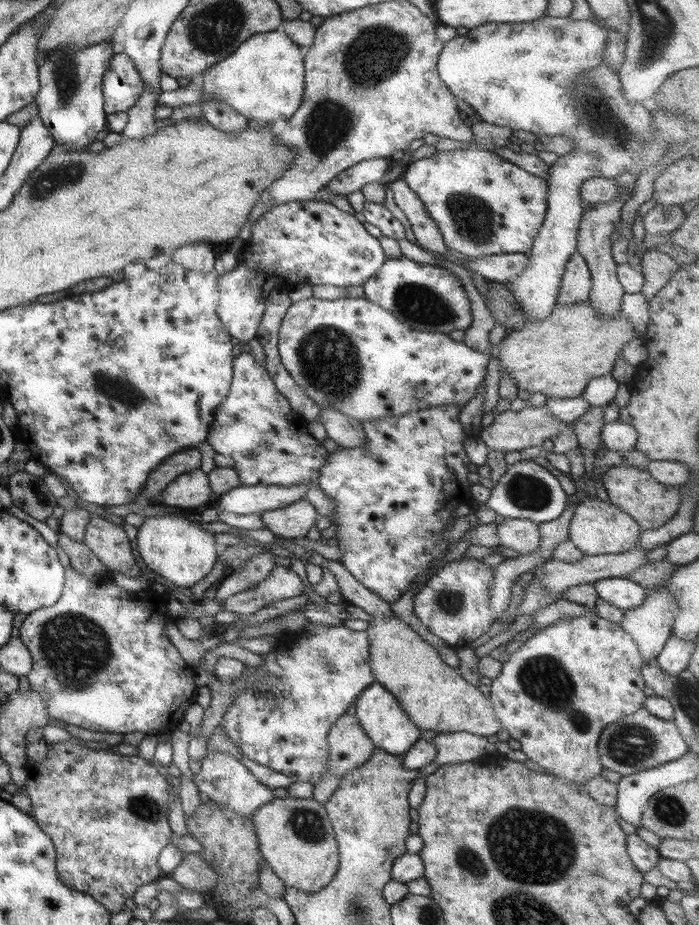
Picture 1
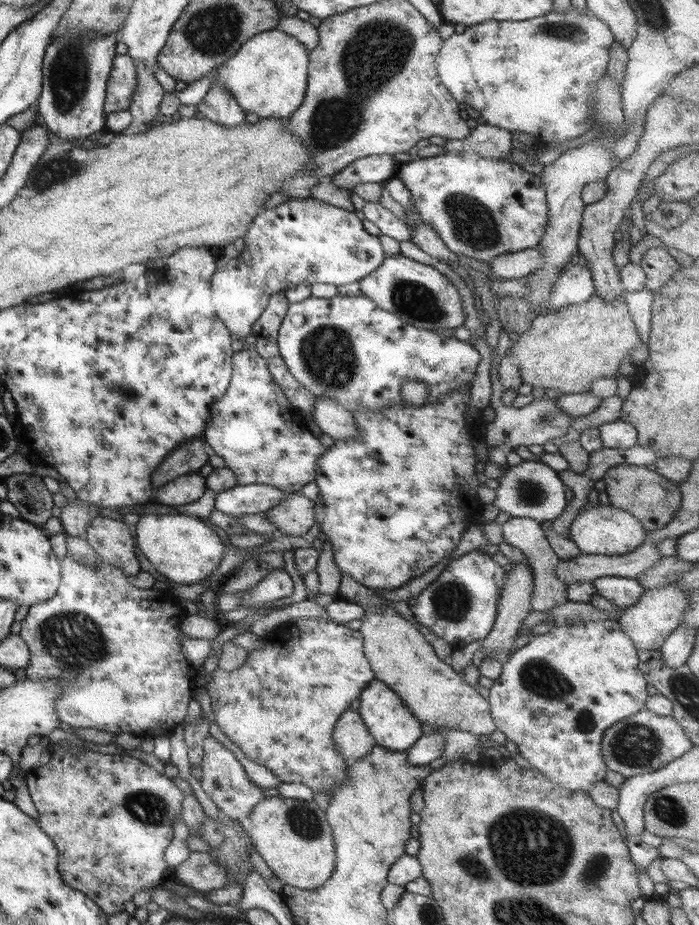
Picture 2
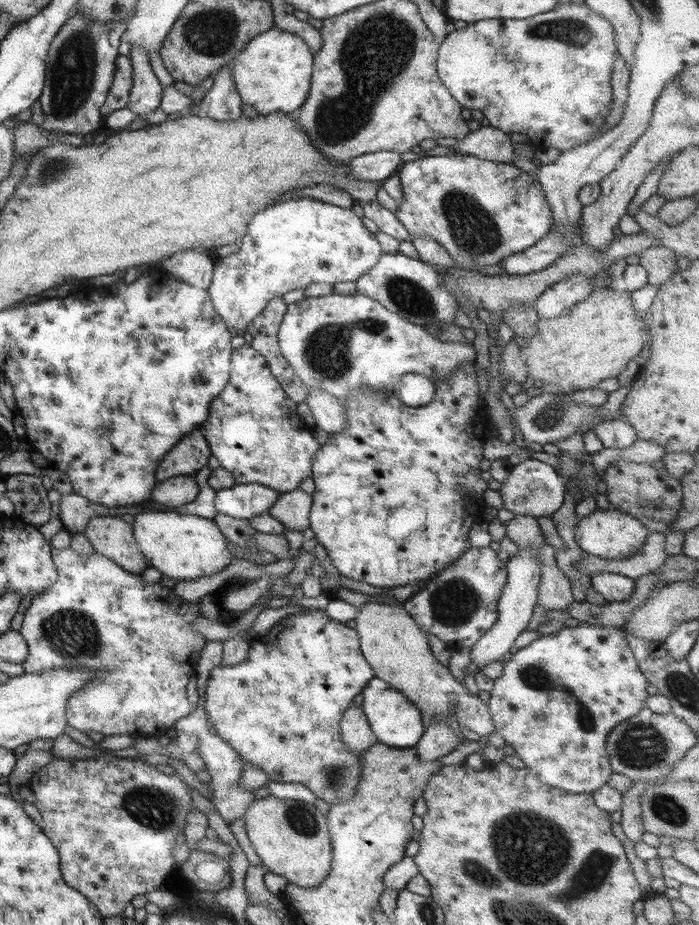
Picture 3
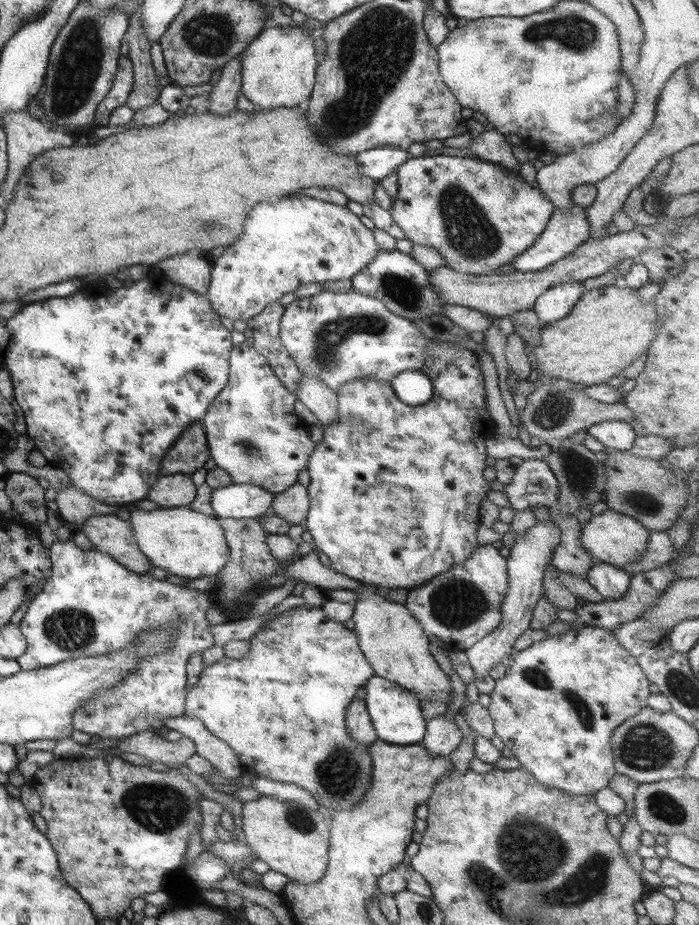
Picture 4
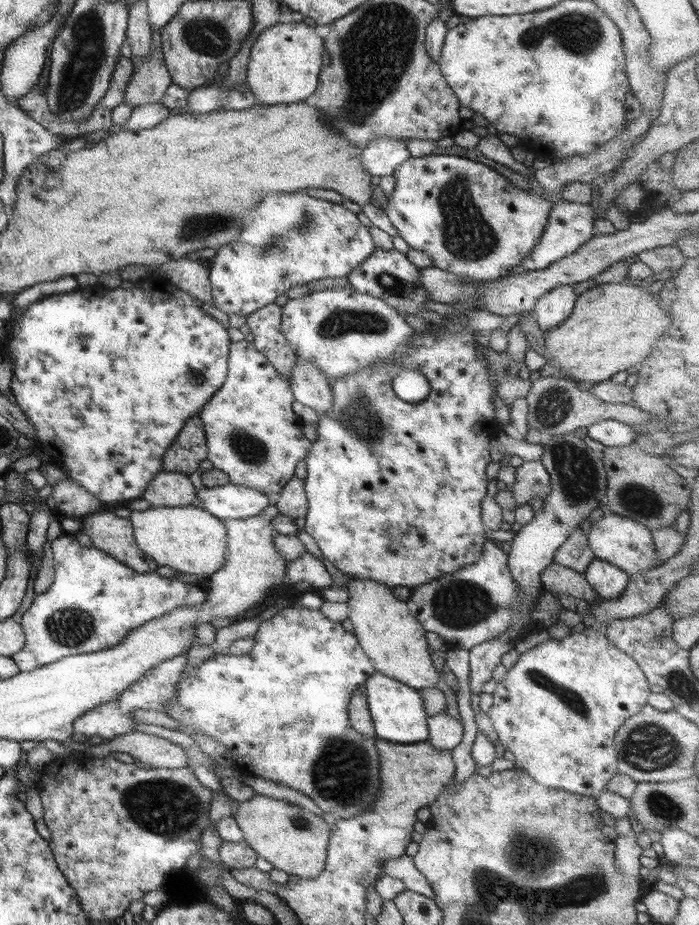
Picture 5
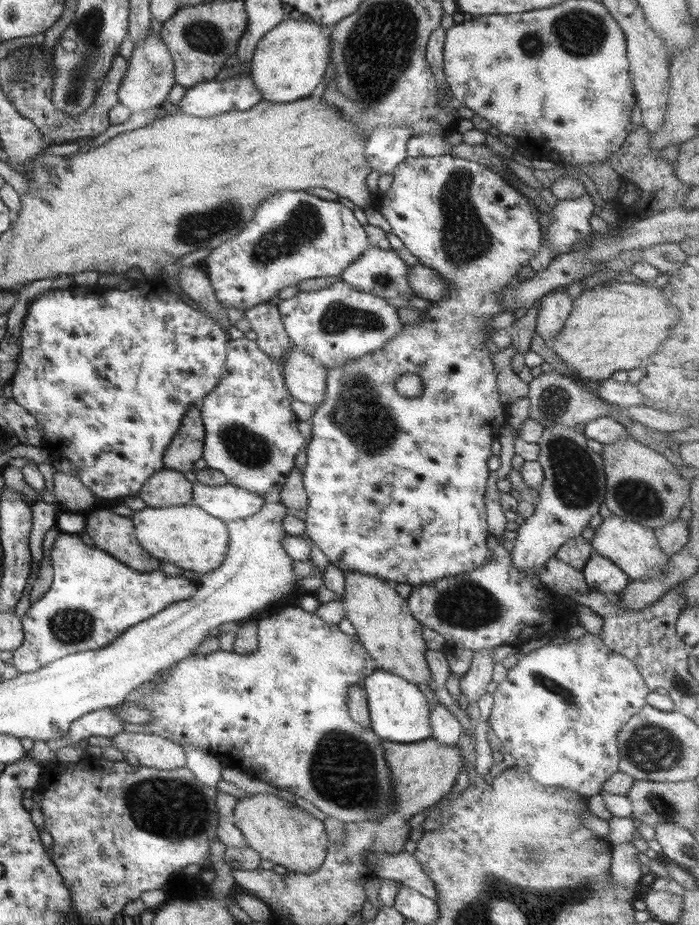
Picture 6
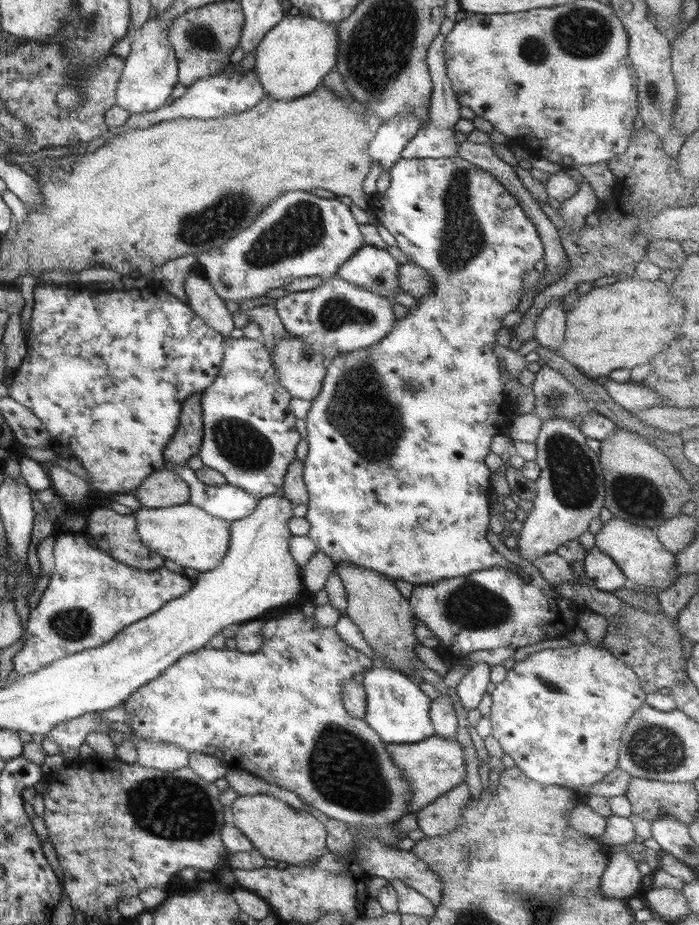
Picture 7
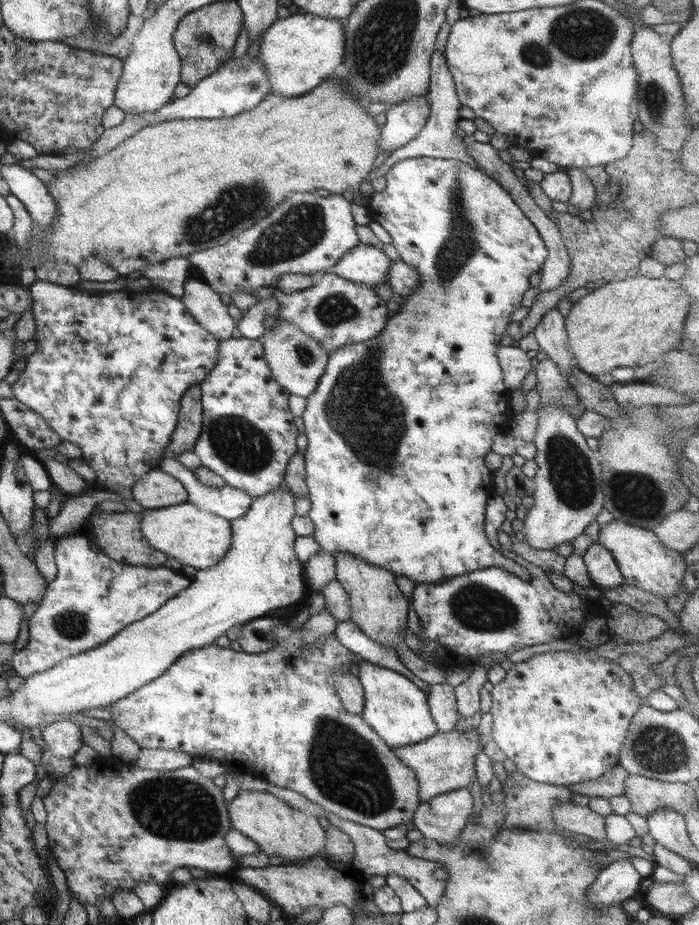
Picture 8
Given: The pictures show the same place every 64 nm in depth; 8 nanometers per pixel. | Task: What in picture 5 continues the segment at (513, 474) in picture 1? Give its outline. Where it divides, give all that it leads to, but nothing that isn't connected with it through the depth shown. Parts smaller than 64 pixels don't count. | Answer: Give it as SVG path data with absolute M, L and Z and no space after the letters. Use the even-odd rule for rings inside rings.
M524 461L516 468L516 480L510 491L518 505L529 504L534 497L543 500L550 492L550 474L540 461Z

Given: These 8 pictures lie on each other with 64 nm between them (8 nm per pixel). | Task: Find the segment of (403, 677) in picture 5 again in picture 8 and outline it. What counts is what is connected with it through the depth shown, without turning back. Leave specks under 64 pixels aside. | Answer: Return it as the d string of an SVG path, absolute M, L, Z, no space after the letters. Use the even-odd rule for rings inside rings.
M335 552L335 573L337 581L349 594L352 611L351 621L361 628L368 638L394 649L404 641L403 634L407 626L408 601L410 598L402 594L396 585L396 575L359 559L350 553Z

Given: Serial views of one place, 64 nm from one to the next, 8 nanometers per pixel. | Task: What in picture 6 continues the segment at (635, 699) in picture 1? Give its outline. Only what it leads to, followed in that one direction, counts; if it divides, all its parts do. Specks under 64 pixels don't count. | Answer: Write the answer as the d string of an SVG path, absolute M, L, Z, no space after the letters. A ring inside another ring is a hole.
M587 632L579 639L570 641L566 639L565 643L557 645L550 642L534 649L534 651L521 655L518 664L508 669L506 681L500 682L496 692L491 694L494 697L494 706L487 722L506 753L512 755L516 760L515 768L525 770L536 782L542 785L565 788L589 798L600 793L604 782L612 776L612 773L619 770L620 756L618 740L616 740L618 733L632 719L632 716L635 716L646 706L646 696L649 692L650 690L646 687L644 678L638 672L637 666L629 658L624 658L618 652L612 652L599 636Z

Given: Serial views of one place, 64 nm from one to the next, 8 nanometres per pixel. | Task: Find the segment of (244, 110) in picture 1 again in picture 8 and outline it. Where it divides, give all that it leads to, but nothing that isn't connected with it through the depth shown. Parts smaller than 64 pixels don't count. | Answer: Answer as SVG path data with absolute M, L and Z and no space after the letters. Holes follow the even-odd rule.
M312 13L290 14L286 18L273 22L262 34L259 55L267 72L271 90L282 96L302 96L327 80L336 66L343 63L345 53L345 20L329 19Z

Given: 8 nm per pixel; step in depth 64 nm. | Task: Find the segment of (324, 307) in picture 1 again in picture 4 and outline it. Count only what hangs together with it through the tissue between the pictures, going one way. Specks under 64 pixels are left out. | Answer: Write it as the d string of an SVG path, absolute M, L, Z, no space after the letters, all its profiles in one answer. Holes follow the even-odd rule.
M354 290L348 292L323 291L303 299L296 299L285 308L281 316L280 342L290 353L304 375L318 377L333 391L354 379L388 381L405 370L422 371L425 360L433 355L430 346L434 340L422 334L411 320L392 312L381 300Z

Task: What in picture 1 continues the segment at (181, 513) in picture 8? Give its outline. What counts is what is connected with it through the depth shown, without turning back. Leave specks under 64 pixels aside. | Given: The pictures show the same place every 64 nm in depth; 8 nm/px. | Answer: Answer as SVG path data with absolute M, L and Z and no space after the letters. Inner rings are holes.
M174 515L146 517L138 527L136 544L143 562L150 570L186 588L191 588L210 574L220 554L215 536L190 515L185 518Z

